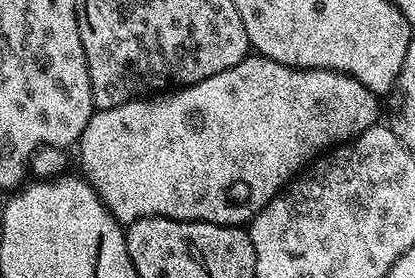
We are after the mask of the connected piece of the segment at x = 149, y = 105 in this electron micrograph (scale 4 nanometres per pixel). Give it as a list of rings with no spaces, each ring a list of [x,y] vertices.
[[[251,54],[247,56],[245,60],[240,61],[236,66],[232,66],[220,74],[212,74],[212,78],[204,78],[200,82],[189,84],[186,88],[171,91],[169,94],[154,94],[149,98],[130,100],[126,104],[121,104],[115,108],[103,108],[95,111],[93,118],[88,122],[88,126],[84,130],[82,139],[79,140],[76,145],[76,151],[82,155],[82,169],[80,169],[80,172],[85,179],[89,180],[92,187],[97,190],[98,197],[102,199],[102,204],[112,215],[114,215],[114,217],[116,217],[118,223],[123,226],[128,226],[140,218],[148,218],[149,216],[163,216],[164,218],[172,218],[173,220],[199,220],[200,222],[208,222],[209,224],[233,224],[235,226],[246,226],[249,225],[250,221],[258,215],[259,210],[261,210],[262,207],[273,198],[273,196],[278,195],[278,193],[281,192],[295,176],[303,171],[304,166],[313,164],[319,156],[323,155],[323,153],[331,147],[331,145],[337,146],[347,143],[361,134],[364,130],[368,130],[369,128],[374,127],[375,124],[379,123],[380,116],[378,116],[378,100],[379,97],[372,90],[368,90],[368,86],[356,82],[356,78],[345,76],[342,72],[330,72],[326,68],[289,68],[287,64],[281,64],[275,60],[269,60],[266,56]]]

